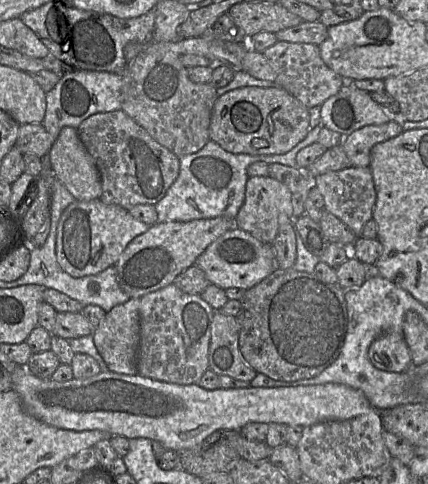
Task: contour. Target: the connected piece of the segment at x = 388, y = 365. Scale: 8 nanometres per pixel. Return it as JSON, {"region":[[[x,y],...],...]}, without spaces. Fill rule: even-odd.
{"region":[[[387,333],[375,339],[368,349],[371,364],[382,371],[401,373],[411,366],[411,355],[403,334]]]}

